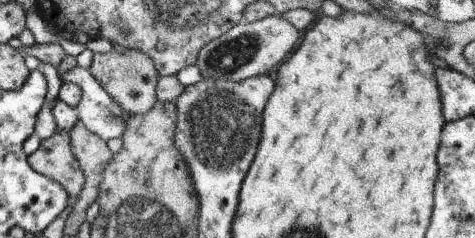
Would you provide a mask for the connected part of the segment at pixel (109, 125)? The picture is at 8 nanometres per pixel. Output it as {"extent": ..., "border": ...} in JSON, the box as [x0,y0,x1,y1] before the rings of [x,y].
{"extent":[60,66,124,142],"border":[[[76,66],[68,73],[63,73],[60,78],[61,81],[78,86],[81,100],[75,107],[77,121],[90,133],[96,134],[105,142],[120,137],[124,133],[123,111],[97,84],[97,81],[90,75],[89,70]]]}

